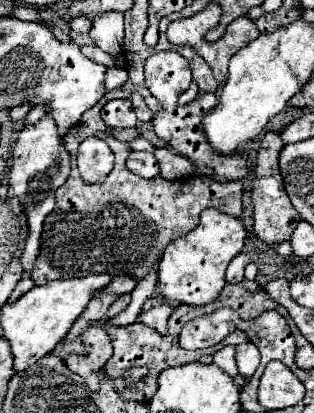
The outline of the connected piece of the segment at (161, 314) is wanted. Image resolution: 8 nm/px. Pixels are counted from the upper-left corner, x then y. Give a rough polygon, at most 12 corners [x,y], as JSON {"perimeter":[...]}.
{"perimeter":[[159,304],[141,312],[137,320],[167,332],[173,306]]}

